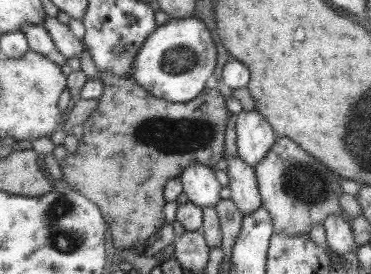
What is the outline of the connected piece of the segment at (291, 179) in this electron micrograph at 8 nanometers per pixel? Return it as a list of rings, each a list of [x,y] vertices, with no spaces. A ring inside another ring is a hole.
[[[288,138],[277,139],[269,152],[253,167],[261,206],[268,209],[272,216],[273,232],[279,231],[283,235],[301,236],[307,234],[311,225],[321,225],[329,215],[341,215],[337,194],[342,191],[338,183],[338,176],[319,160],[308,155],[303,148]]]

